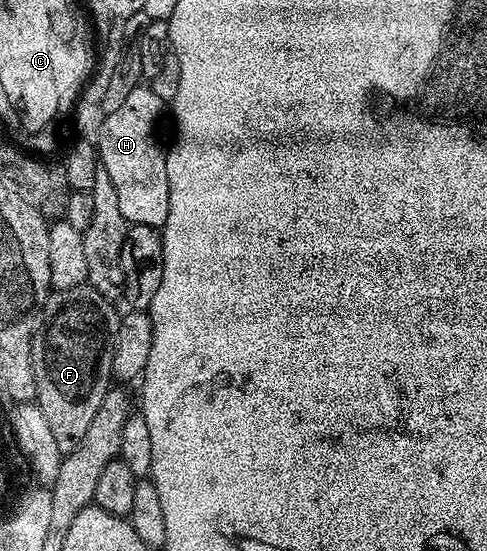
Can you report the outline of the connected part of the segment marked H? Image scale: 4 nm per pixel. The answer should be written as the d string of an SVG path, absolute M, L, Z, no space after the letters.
M138 84L131 92L127 92L123 104L119 108L108 111L100 119L101 131L95 135L95 143L99 166L107 170L111 181L115 184L116 195L119 196L120 211L129 224L134 226L155 226L164 227L169 211L169 181L167 180L167 164L165 156L166 147L157 143L157 134L153 129L157 126L157 117L163 110L163 104L159 96L155 96L152 88L145 84Z

